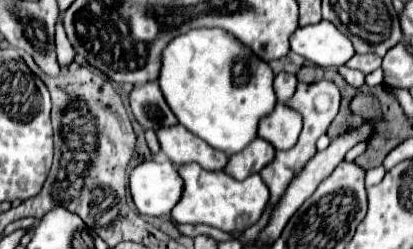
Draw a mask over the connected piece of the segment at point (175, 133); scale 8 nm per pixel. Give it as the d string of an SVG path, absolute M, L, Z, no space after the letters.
M181 124L157 130L157 138L161 144L161 152L165 152L175 166L195 162L209 172L223 172L229 162L227 154L221 154L221 150L213 150L207 142L191 134Z

